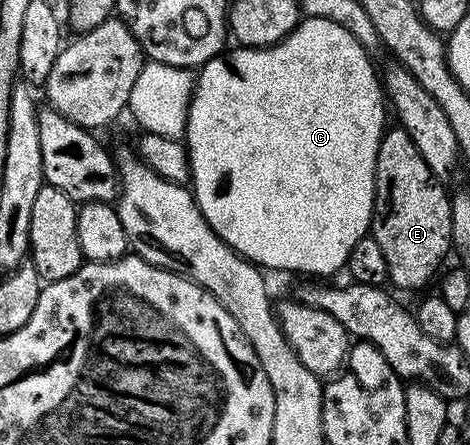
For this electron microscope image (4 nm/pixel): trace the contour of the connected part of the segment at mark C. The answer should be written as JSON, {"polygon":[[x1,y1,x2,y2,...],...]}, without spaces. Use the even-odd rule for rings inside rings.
{"polygon":[[306,16,284,37,278,45,268,45,266,49,234,48,234,53,226,52,210,59,200,66,193,86,193,98,189,101,189,114,185,124,183,144,189,151,189,175,191,192,201,208,203,219,241,257,253,262,262,270,282,269,285,273,314,273,314,278,329,279,332,273,346,268,351,255,351,247,359,243,369,232,373,223,373,196,375,195,375,163,379,155,381,134,387,128,387,98,383,92,383,81,373,70,370,51,359,44,351,31,345,30,331,19]]}

